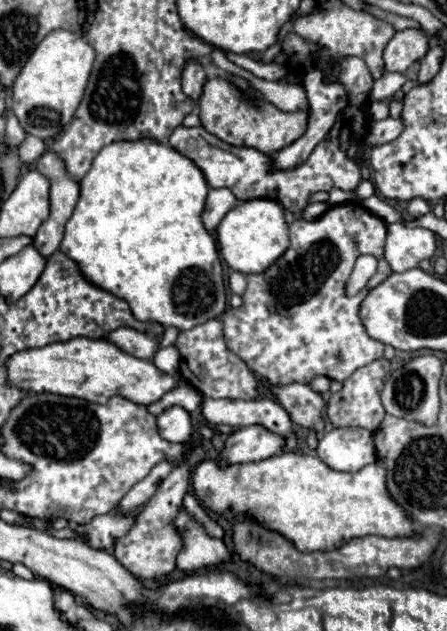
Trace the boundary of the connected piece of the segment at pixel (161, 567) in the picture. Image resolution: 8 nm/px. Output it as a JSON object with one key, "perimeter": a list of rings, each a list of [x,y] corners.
{"perimeter":[[[195,446],[189,450],[187,458],[173,468],[173,472],[161,482],[157,494],[143,506],[143,510],[135,516],[135,524],[131,530],[115,542],[113,556],[135,576],[145,580],[163,580],[175,570],[175,558],[183,546],[183,534],[173,524],[179,510],[183,508],[183,496],[189,492],[189,474],[191,468],[203,460],[203,446]]]}

